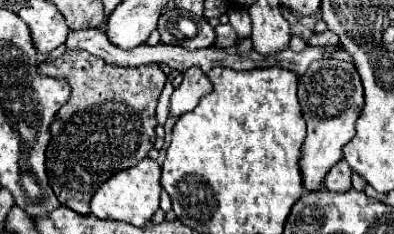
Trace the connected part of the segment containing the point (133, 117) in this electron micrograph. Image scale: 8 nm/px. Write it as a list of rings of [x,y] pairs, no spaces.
[[[66,51],[62,57],[58,57],[58,63],[44,61],[40,65],[40,73],[52,77],[66,77],[72,83],[72,99],[68,101],[68,105],[64,105],[58,111],[56,121],[52,123],[52,141],[46,153],[46,165],[48,165],[46,169],[48,169],[50,187],[56,193],[60,205],[70,207],[80,215],[88,215],[90,199],[96,193],[96,189],[118,171],[124,171],[140,163],[154,147],[156,141],[154,129],[158,125],[156,103],[168,77],[162,73],[162,69],[156,63],[148,63],[140,67],[118,67],[86,51]]]

